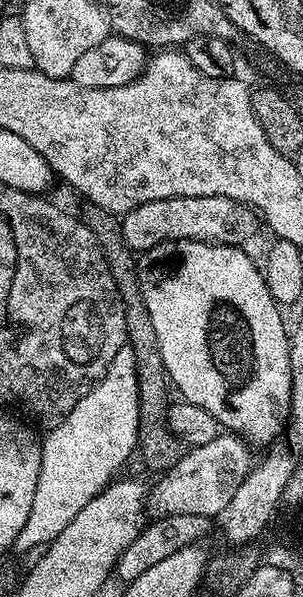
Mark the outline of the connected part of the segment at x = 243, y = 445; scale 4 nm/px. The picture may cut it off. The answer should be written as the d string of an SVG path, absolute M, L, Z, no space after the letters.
M218 433L211 444L203 444L186 449L183 460L175 464L170 470L164 471L161 478L151 486L151 506L158 511L158 515L190 514L203 516L210 520L215 516L224 515L231 498L243 483L251 467L249 460L250 447L244 438L232 433Z

